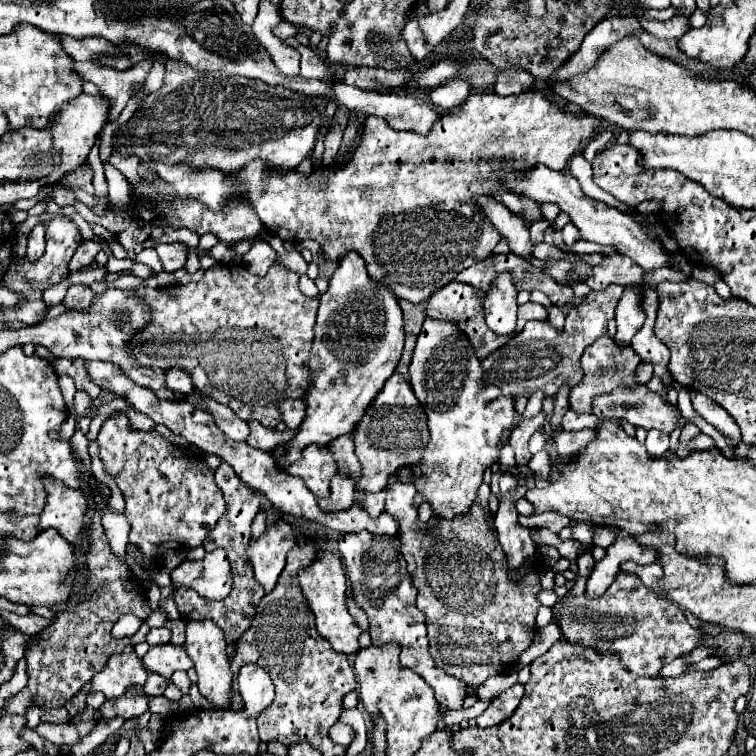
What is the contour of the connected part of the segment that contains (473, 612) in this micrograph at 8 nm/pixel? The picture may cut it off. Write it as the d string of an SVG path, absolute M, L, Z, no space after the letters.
M395 481L393 487L387 487L387 501L385 511L391 513L401 531L399 541L403 543L403 557L407 561L407 571L413 579L413 585L417 587L417 607L427 617L427 631L429 631L429 649L435 657L435 663L445 671L467 685L481 685L485 679L499 675L507 669L511 669L517 663L517 657L531 645L535 637L535 617L541 607L537 601L537 593L541 591L537 565L535 567L523 567L523 577L513 583L507 577L507 561L505 553L495 537L495 531L489 527L489 485L481 485L481 495L471 505L471 511L467 515L459 515L451 521L441 521L439 529L429 529L423 525L417 517L417 509L413 507L415 487L405 485L401 481Z

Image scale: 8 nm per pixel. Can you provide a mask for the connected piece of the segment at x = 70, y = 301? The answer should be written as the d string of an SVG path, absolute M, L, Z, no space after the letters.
M71 285L63 303L69 309L87 309L91 301L93 301L93 291L87 285Z

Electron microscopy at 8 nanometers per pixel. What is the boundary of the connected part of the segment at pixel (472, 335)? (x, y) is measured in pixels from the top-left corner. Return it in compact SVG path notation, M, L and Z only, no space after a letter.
M447 283L443 289L437 289L425 303L425 317L429 319L437 319L437 321L453 321L459 331L471 341L473 349L475 349L475 357L483 359L487 357L487 353L493 353L499 345L505 345L511 335L497 335L491 333L491 329L485 323L483 317L483 299L485 295L479 293L479 289L471 289L471 285L459 285L459 283Z

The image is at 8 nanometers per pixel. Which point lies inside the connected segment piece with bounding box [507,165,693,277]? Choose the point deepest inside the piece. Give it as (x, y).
(597, 222)

